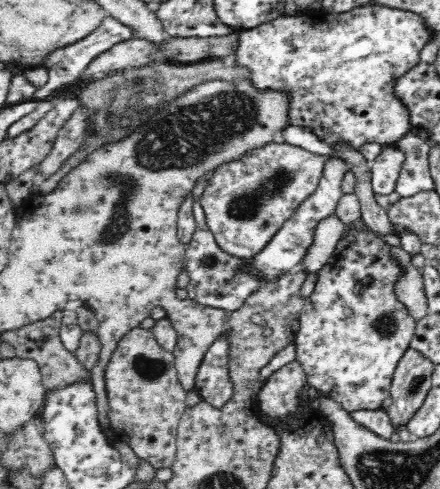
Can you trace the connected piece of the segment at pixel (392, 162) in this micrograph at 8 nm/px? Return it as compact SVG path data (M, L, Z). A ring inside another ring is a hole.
M385 145L383 152L371 162L372 188L378 194L395 192L397 177L402 170L404 155L393 146Z

